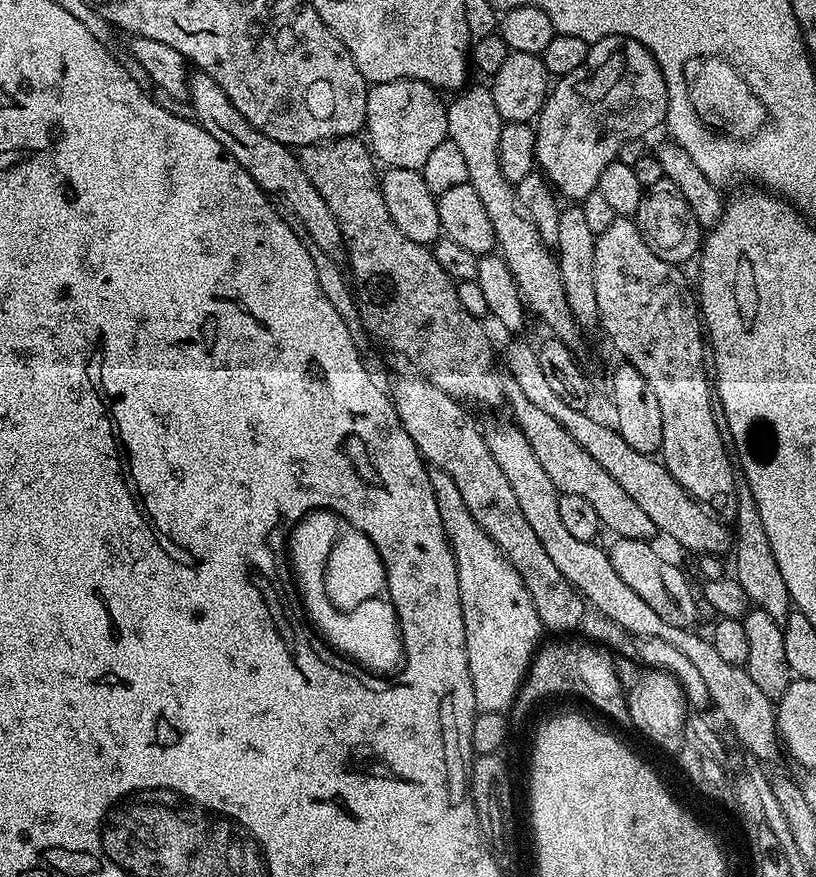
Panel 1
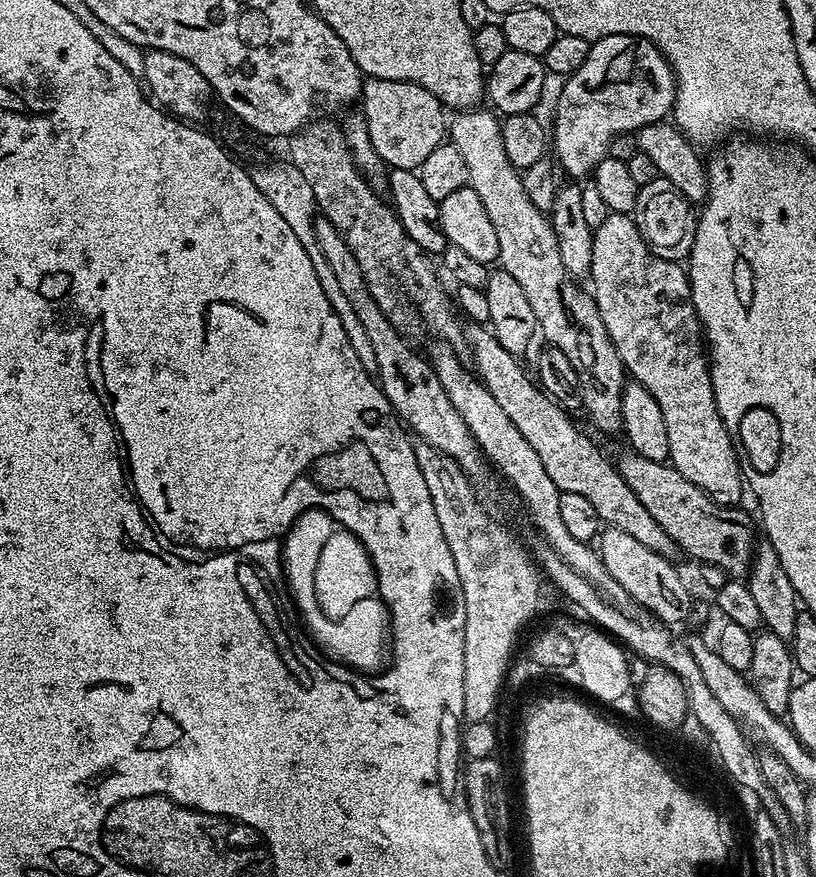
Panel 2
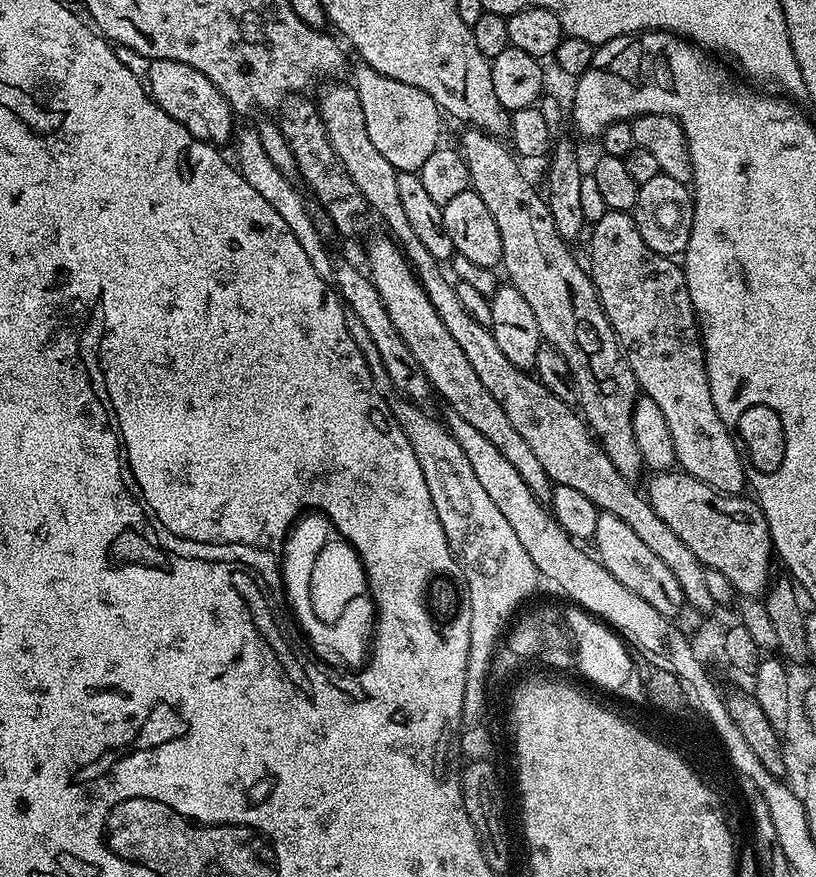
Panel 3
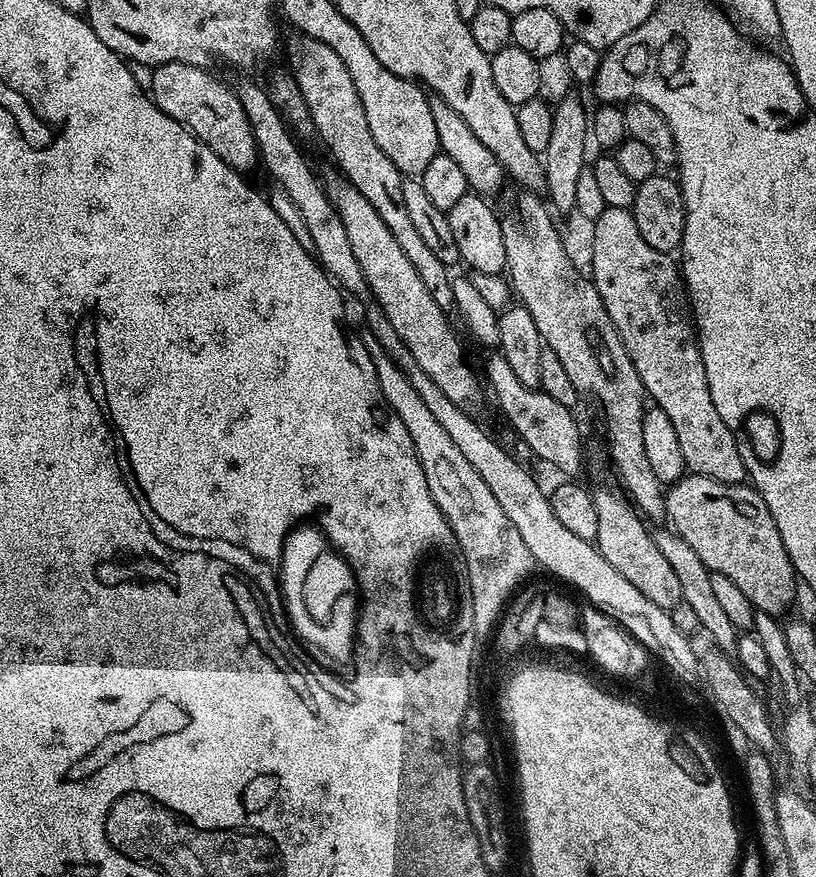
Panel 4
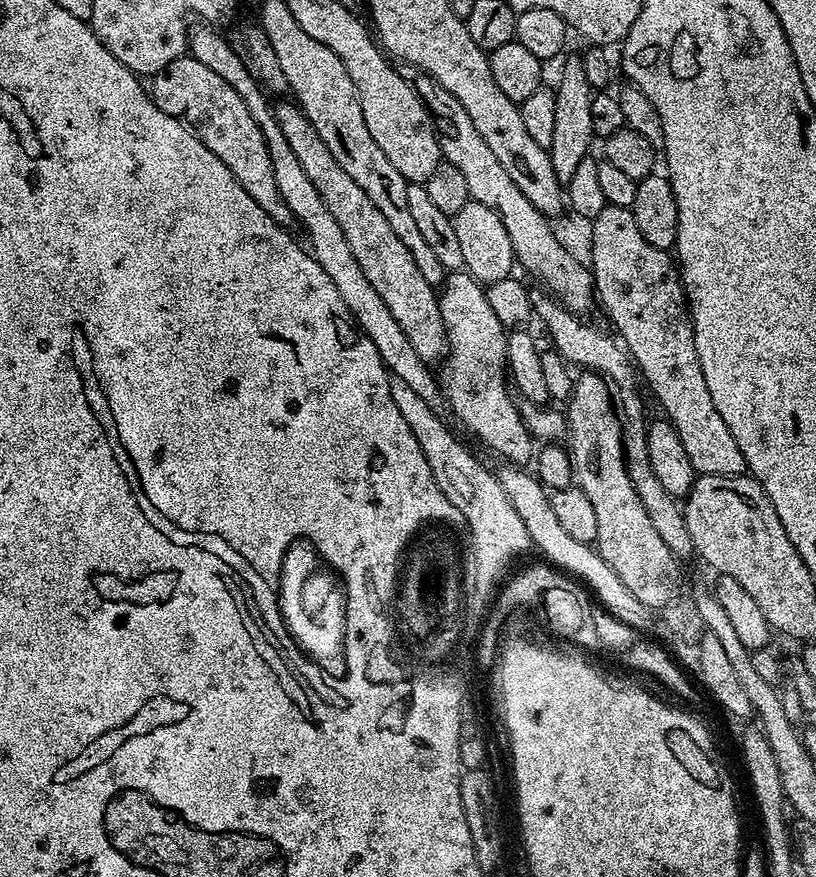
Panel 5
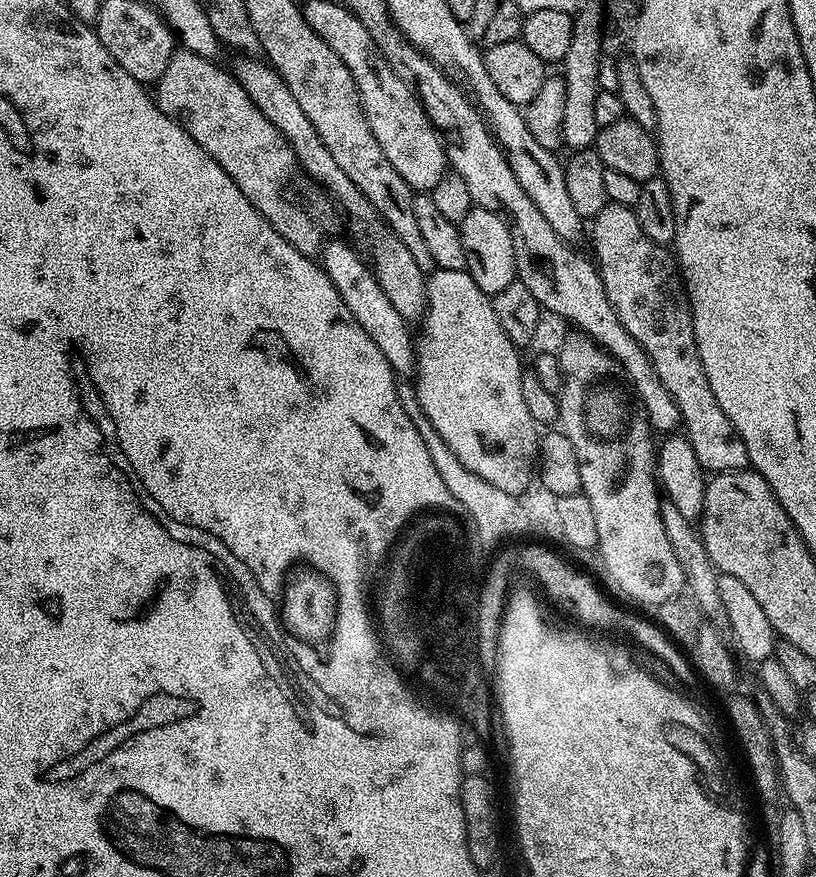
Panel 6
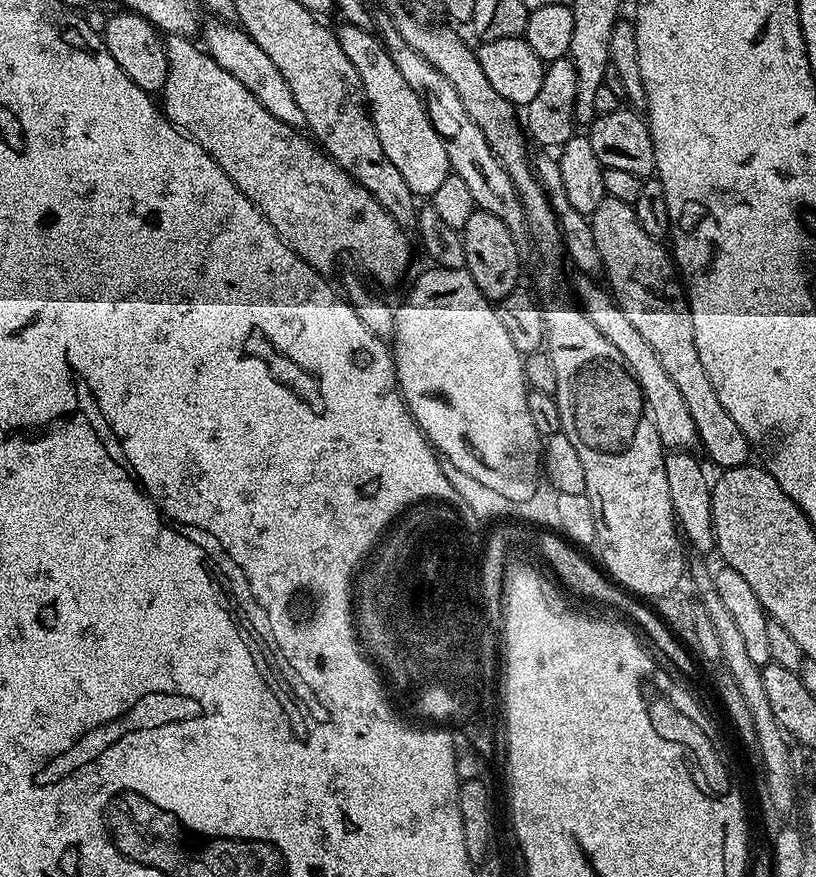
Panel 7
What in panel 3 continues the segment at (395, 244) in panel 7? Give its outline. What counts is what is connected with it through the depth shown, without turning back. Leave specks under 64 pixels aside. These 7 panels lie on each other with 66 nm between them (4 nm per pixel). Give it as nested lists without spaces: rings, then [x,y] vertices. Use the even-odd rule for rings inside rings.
[[[173,60],[151,61],[146,88],[156,105],[166,110],[166,114],[178,121],[194,139],[204,140],[213,146],[224,146],[227,140],[229,143],[233,139],[234,113],[230,102],[221,94],[218,86],[214,86],[206,74],[198,74],[194,66]]]

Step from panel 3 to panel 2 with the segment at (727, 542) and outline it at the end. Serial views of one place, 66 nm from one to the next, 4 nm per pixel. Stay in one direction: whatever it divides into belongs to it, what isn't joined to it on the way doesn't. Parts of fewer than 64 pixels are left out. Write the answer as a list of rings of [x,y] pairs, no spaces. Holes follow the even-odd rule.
[[[625,450],[620,457],[615,457],[616,470],[622,474],[626,486],[638,494],[638,502],[646,506],[646,510],[670,534],[670,538],[676,544],[681,553],[689,552],[700,564],[713,564],[724,571],[725,577],[744,578],[747,577],[752,566],[752,553],[754,551],[754,535],[752,536],[752,524],[748,516],[736,506],[719,504],[714,502],[711,496],[707,496],[690,478],[682,478],[678,470],[668,462],[650,462],[650,458],[642,458],[637,452]]]

